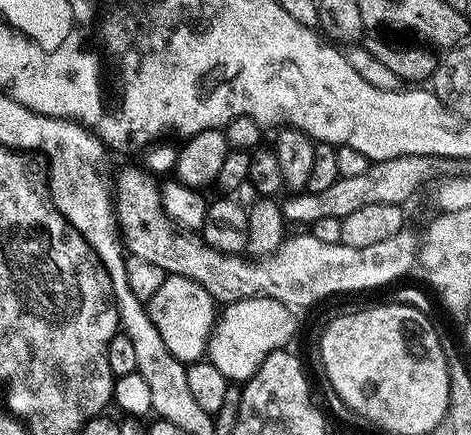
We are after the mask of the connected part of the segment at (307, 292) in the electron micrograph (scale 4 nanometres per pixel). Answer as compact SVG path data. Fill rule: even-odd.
M144 167L141 168L125 168L117 176L117 192L115 188L116 226L126 253L130 256L147 258L147 262L155 262L155 266L163 266L163 270L168 275L191 278L191 282L199 282L199 286L203 286L203 290L207 290L211 293L214 301L220 302L222 305L226 306L241 299L251 299L252 296L266 296L267 298L277 299L279 302L285 303L286 306L292 310L298 310L298 308L309 308L312 304L317 304L320 300L327 299L328 296L339 295L340 292L365 292L368 288L381 288L384 284L389 283L389 285L392 285L394 282L397 282L392 282L392 280L397 280L400 276L407 275L412 268L415 268L415 257L418 255L419 250L415 245L415 236L412 236L412 234L409 233L409 230L403 230L399 234L395 234L395 238L387 238L387 242L375 242L375 246L363 246L362 248L347 246L342 243L332 244L331 242L319 242L319 238L315 238L311 234L305 234L305 236L290 235L288 238L281 241L281 244L277 247L275 252L263 255L260 258L246 258L247 260L244 260L244 255L234 254L232 252L221 252L220 249L213 248L212 245L208 244L207 241L200 235L190 234L188 231L178 230L175 227L174 221L170 220L168 213L165 212L165 203L161 199L161 189L158 181L153 181L156 180L154 173L146 170Z

